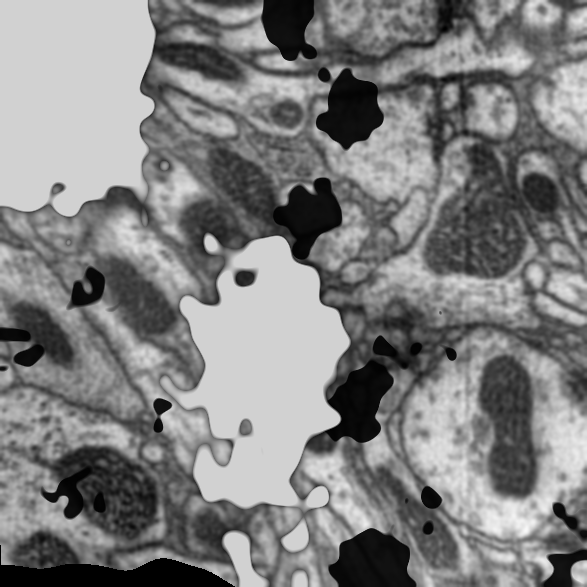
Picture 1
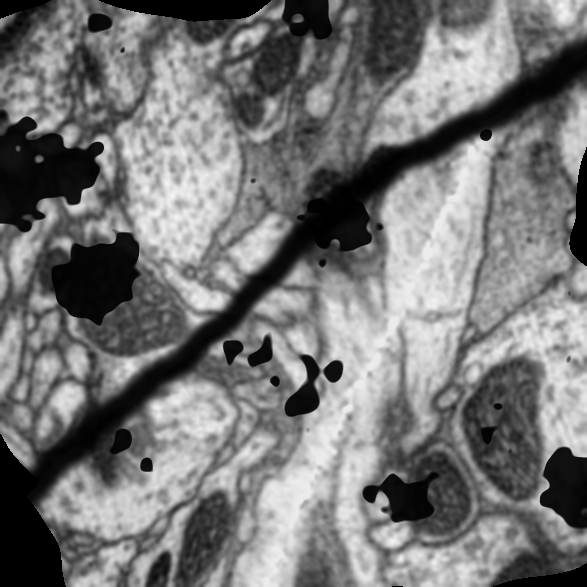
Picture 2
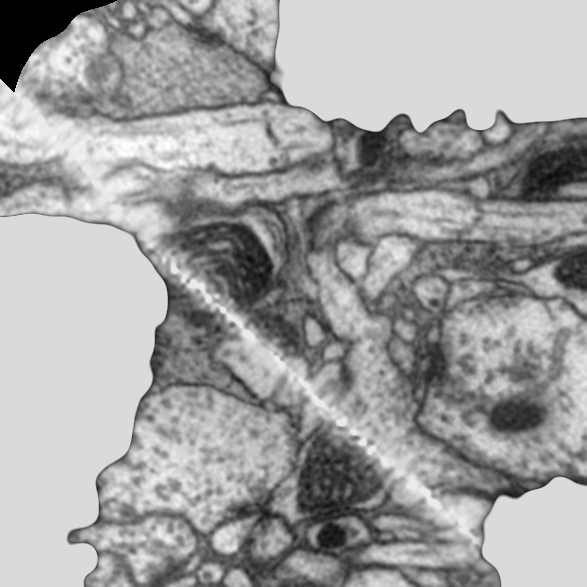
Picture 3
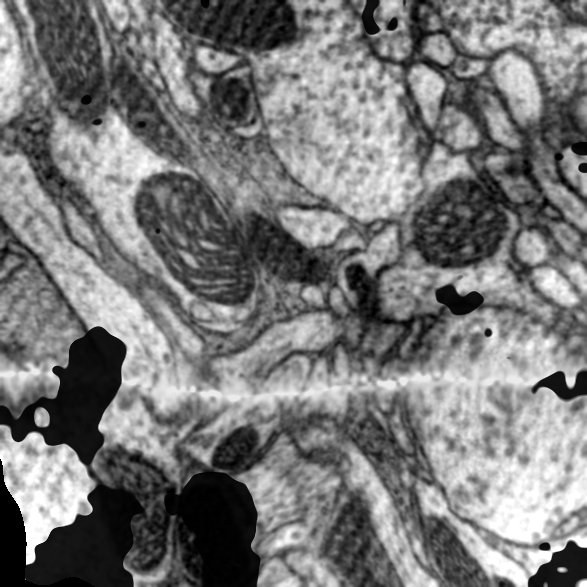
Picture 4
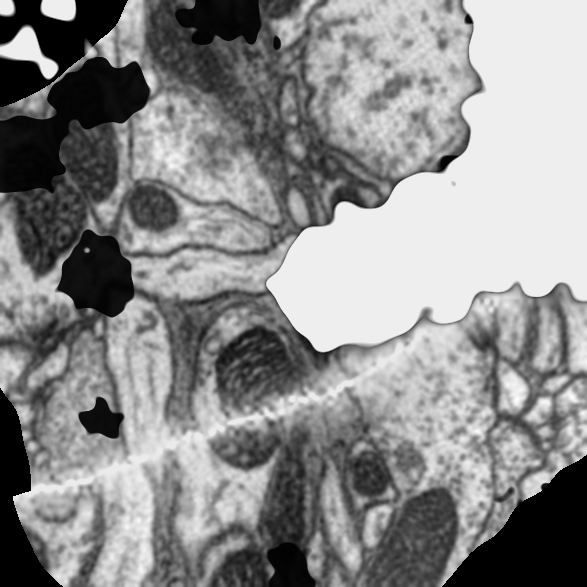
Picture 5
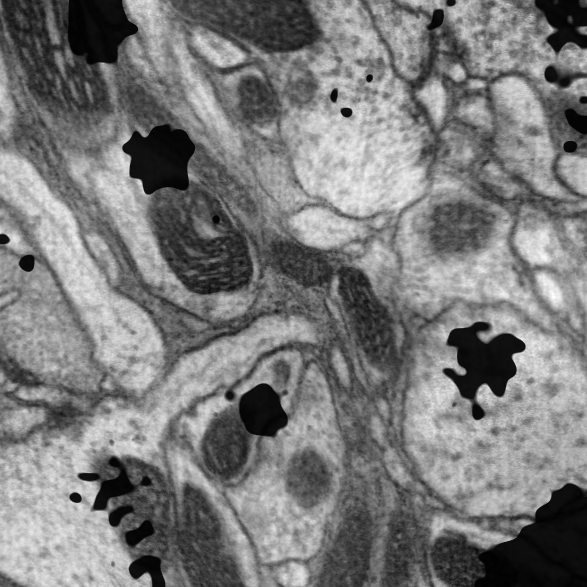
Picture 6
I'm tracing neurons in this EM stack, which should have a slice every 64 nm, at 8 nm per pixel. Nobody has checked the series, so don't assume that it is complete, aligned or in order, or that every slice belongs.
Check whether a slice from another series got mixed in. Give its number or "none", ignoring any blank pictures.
none

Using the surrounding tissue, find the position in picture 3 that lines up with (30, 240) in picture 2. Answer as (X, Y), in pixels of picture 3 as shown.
(319, 573)

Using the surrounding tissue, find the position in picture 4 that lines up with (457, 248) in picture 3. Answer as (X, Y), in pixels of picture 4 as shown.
(363, 437)

